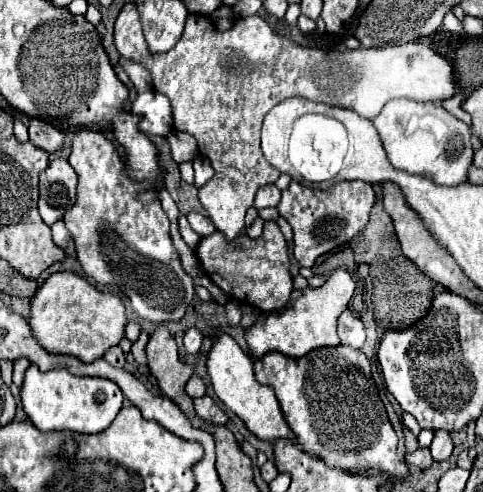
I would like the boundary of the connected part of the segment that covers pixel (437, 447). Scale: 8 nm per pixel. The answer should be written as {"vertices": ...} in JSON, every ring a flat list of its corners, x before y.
{"vertices":[[437,431,435,433,435,439,431,443,431,453,437,461,441,459,447,459,447,449,453,449,453,441,451,441,451,435,447,431]]}

